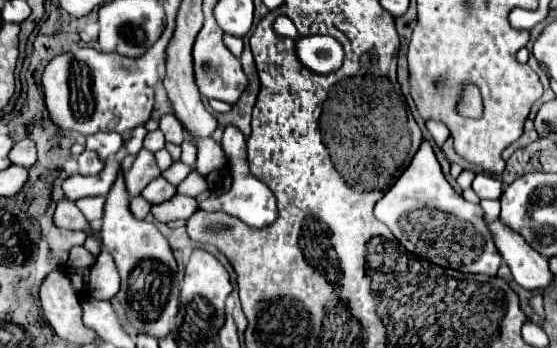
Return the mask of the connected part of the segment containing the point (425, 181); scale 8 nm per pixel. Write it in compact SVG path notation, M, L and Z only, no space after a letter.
M423 142L413 162L395 186L375 204L375 218L413 254L443 266L471 274L495 274L501 256L481 222L481 206L467 202L445 180L429 142Z

